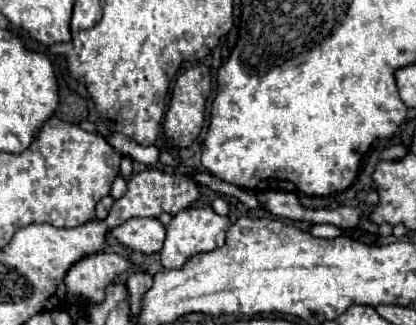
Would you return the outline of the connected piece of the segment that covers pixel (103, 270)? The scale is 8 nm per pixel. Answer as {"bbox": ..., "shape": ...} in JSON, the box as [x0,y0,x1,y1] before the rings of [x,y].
{"bbox":[66,251,132,301],"shape":[[[106,251],[86,255],[66,271],[66,291],[74,301],[78,297],[102,301],[106,285],[128,269],[132,269],[132,265],[122,255]]]}

